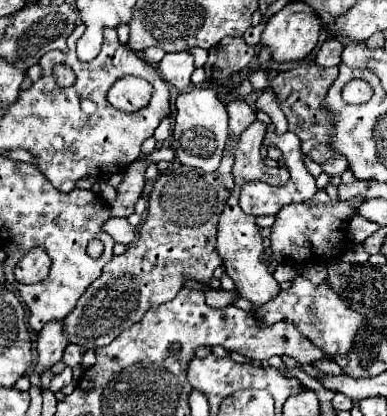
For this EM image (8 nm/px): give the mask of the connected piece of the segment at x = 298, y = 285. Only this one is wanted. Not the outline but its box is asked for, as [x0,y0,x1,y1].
[255,276,365,356]

